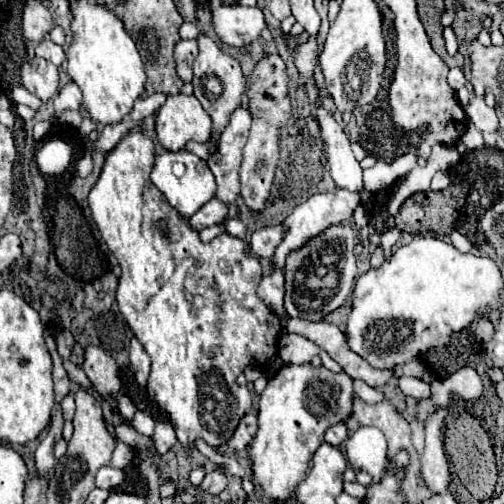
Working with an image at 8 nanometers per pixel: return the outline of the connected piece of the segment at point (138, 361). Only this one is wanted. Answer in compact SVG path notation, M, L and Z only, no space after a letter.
M131 339L131 371L135 373L135 379L139 383L141 389L145 389L147 385L147 377L149 377L149 357L145 355L145 349L141 347L141 343L137 343L137 339Z

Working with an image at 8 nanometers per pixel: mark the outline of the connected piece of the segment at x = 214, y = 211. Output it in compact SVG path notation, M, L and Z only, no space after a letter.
M211 199L189 219L191 227L197 231L227 219L228 207L218 199Z

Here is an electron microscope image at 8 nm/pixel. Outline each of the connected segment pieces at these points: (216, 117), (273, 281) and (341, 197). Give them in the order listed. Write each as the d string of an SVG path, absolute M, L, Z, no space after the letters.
M201 35L199 39L199 55L197 55L197 59L195 59L195 63L193 63L193 71L195 71L195 75L193 75L193 87L195 87L195 91L193 91L193 95L199 99L199 103L203 105L203 109L207 111L207 115L211 117L211 121L213 121L213 131L211 131L211 139L207 141L207 143L189 143L185 149L187 151L193 151L195 155L199 155L201 159L209 159L211 155L215 155L217 153L217 139L219 139L219 135L223 133L223 129L227 127L227 123L229 123L229 115L235 111L235 107L241 103L241 97L243 97L243 93L245 93L245 89L247 89L247 83L245 83L245 75L241 73L241 65L239 65L239 61L237 59L233 59L231 55L227 55L227 53L223 53L209 37L205 37L205 35Z
M273 267L271 273L267 273L261 283L259 283L259 289L257 289L257 295L265 301L265 305L277 313L277 315L285 315L285 309L283 309L283 271Z
M336 189L334 192L315 193L315 195L311 195L305 203L297 205L297 207L293 209L293 213L283 221L283 225L287 227L287 235L285 235L285 239L281 241L281 245L277 247L277 251L275 251L273 265L277 265L277 267L283 269L287 253L289 253L291 249L297 249L297 247L305 245L313 235L319 235L325 227L329 227L329 225L333 224L352 222L354 211L359 204L359 194L350 192L347 189Z

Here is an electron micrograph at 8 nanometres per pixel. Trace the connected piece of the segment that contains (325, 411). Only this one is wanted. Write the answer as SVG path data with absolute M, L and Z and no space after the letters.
M311 363L303 365L285 365L281 367L267 383L259 395L259 429L251 441L251 459L255 481L263 487L265 495L275 501L285 501L295 491L295 487L305 479L309 471L309 461L323 443L323 435L329 427L345 423L353 413L353 379L345 371L329 371L327 367L313 367Z

